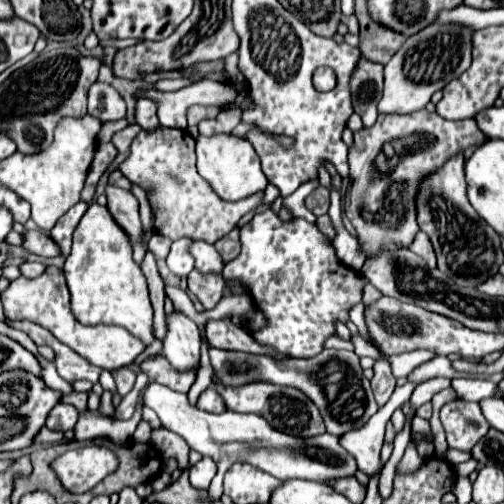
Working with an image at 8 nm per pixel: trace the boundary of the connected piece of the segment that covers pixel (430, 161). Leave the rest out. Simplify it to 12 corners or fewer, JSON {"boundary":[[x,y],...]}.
{"boundary":[[378,114],[348,148],[366,254],[420,230],[418,180],[482,142],[474,118]]}

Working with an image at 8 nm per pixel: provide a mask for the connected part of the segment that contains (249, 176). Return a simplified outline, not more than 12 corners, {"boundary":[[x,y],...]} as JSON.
{"boundary":[[198,136],[198,172],[226,202],[268,186],[252,144]]}

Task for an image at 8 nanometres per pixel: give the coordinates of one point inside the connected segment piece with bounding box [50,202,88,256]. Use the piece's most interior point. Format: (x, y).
(62, 232)

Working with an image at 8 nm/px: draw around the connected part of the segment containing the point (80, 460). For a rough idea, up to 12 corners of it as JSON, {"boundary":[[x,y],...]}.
{"boundary":[[104,446],[52,462],[62,486],[84,494],[118,468]]}

